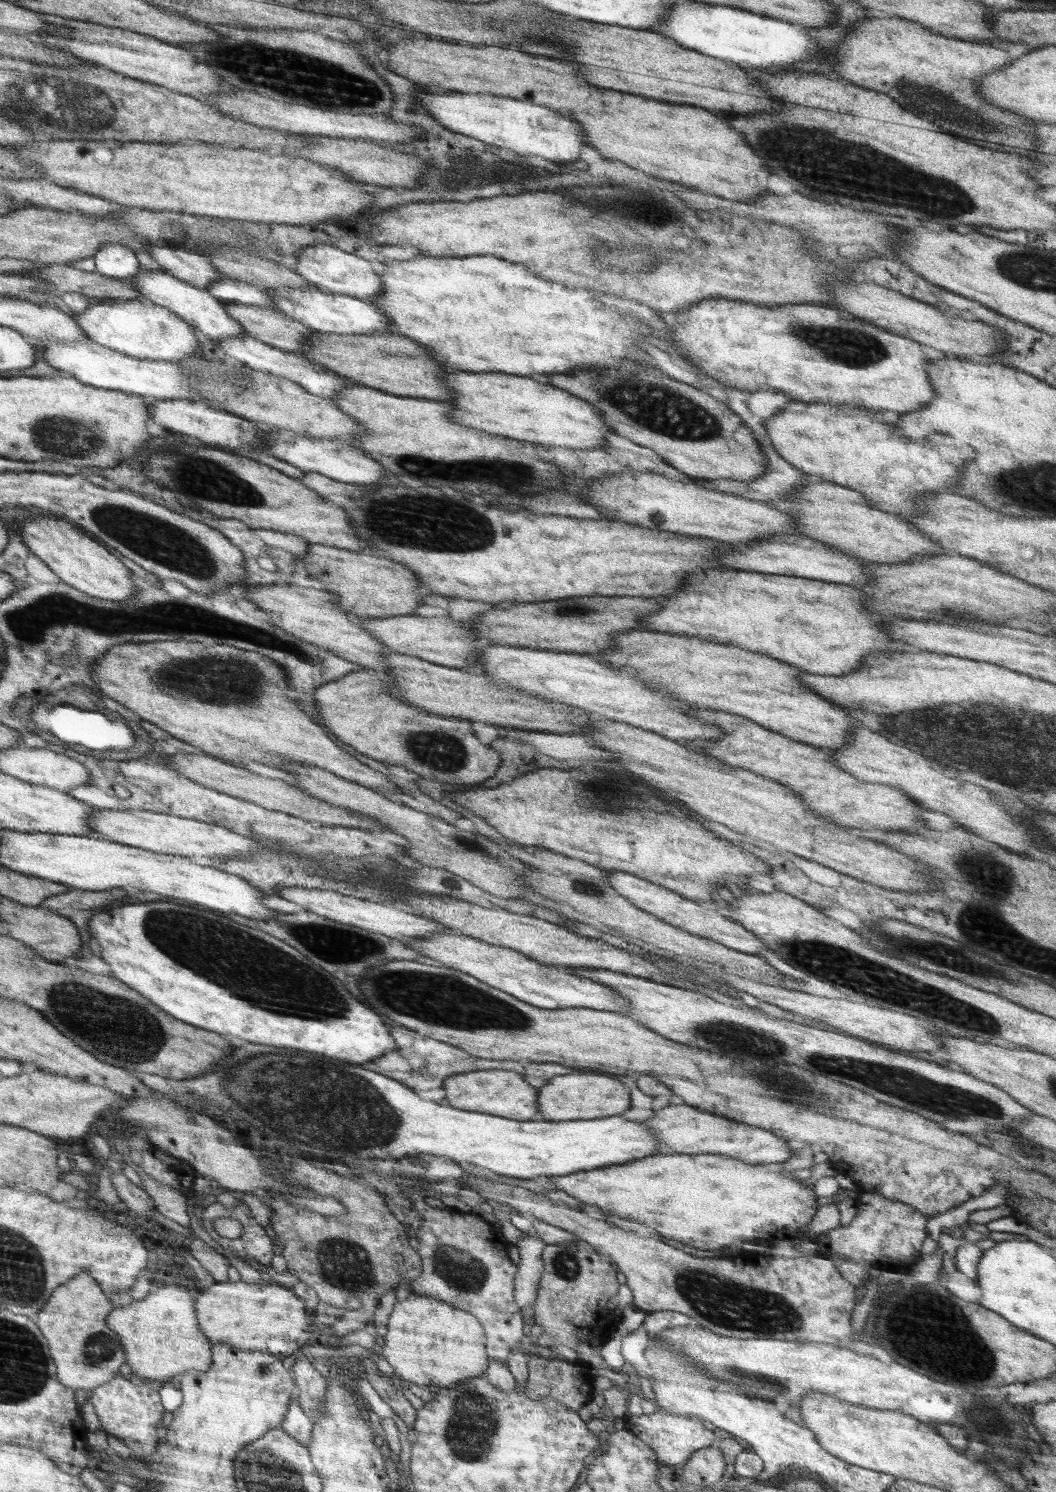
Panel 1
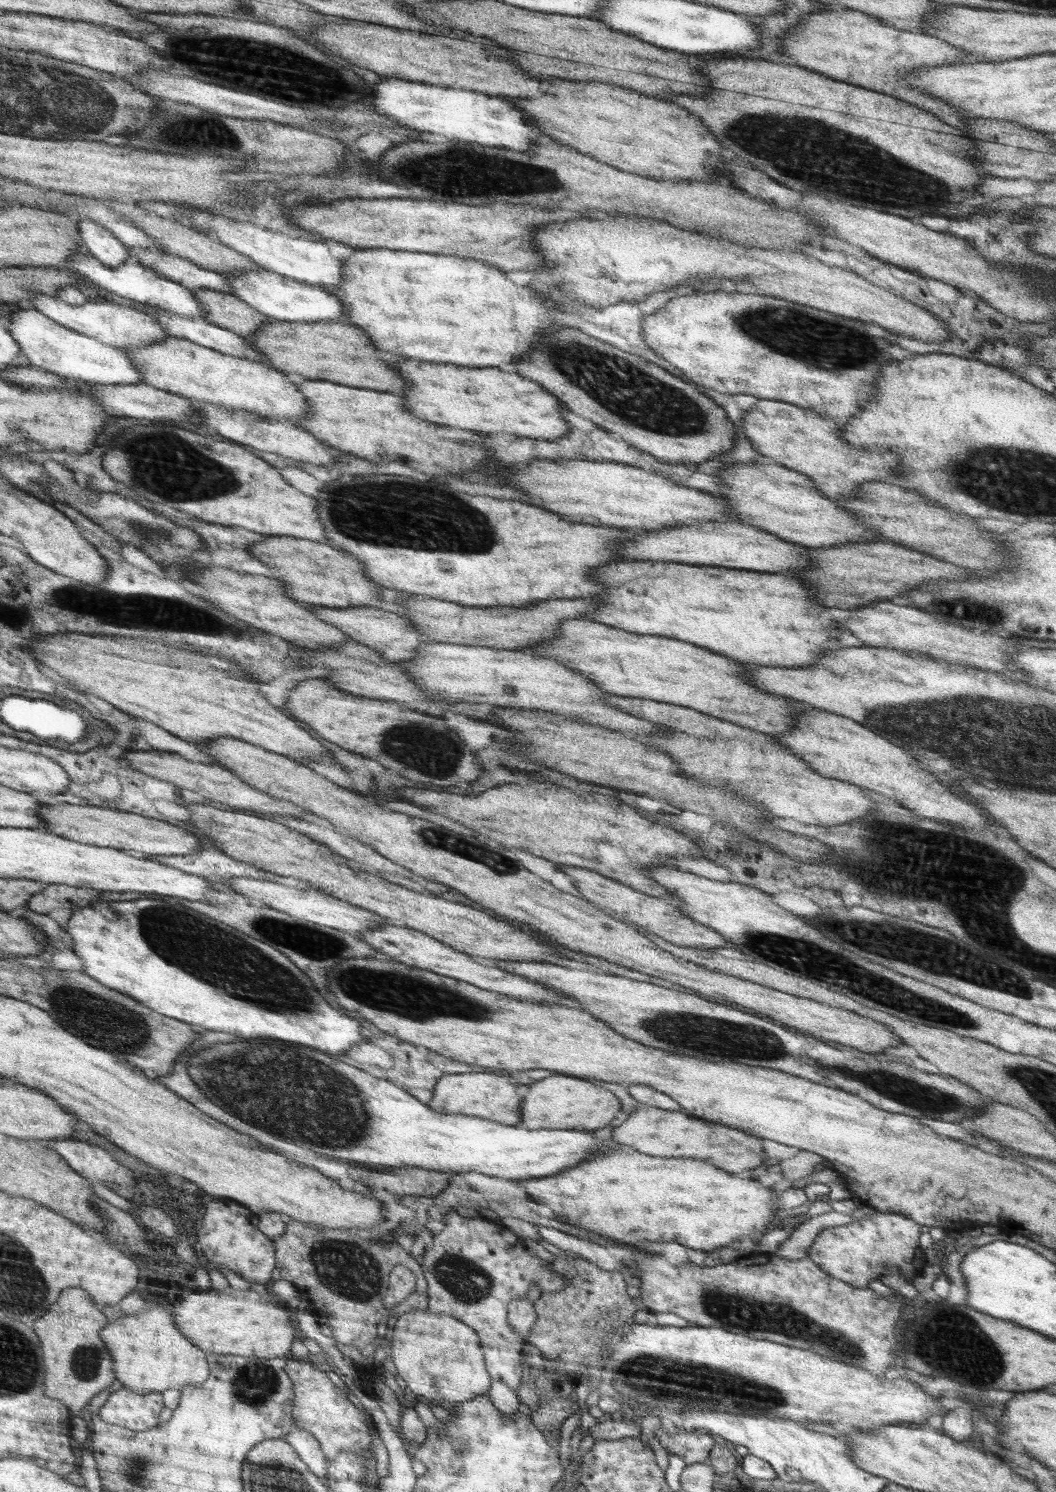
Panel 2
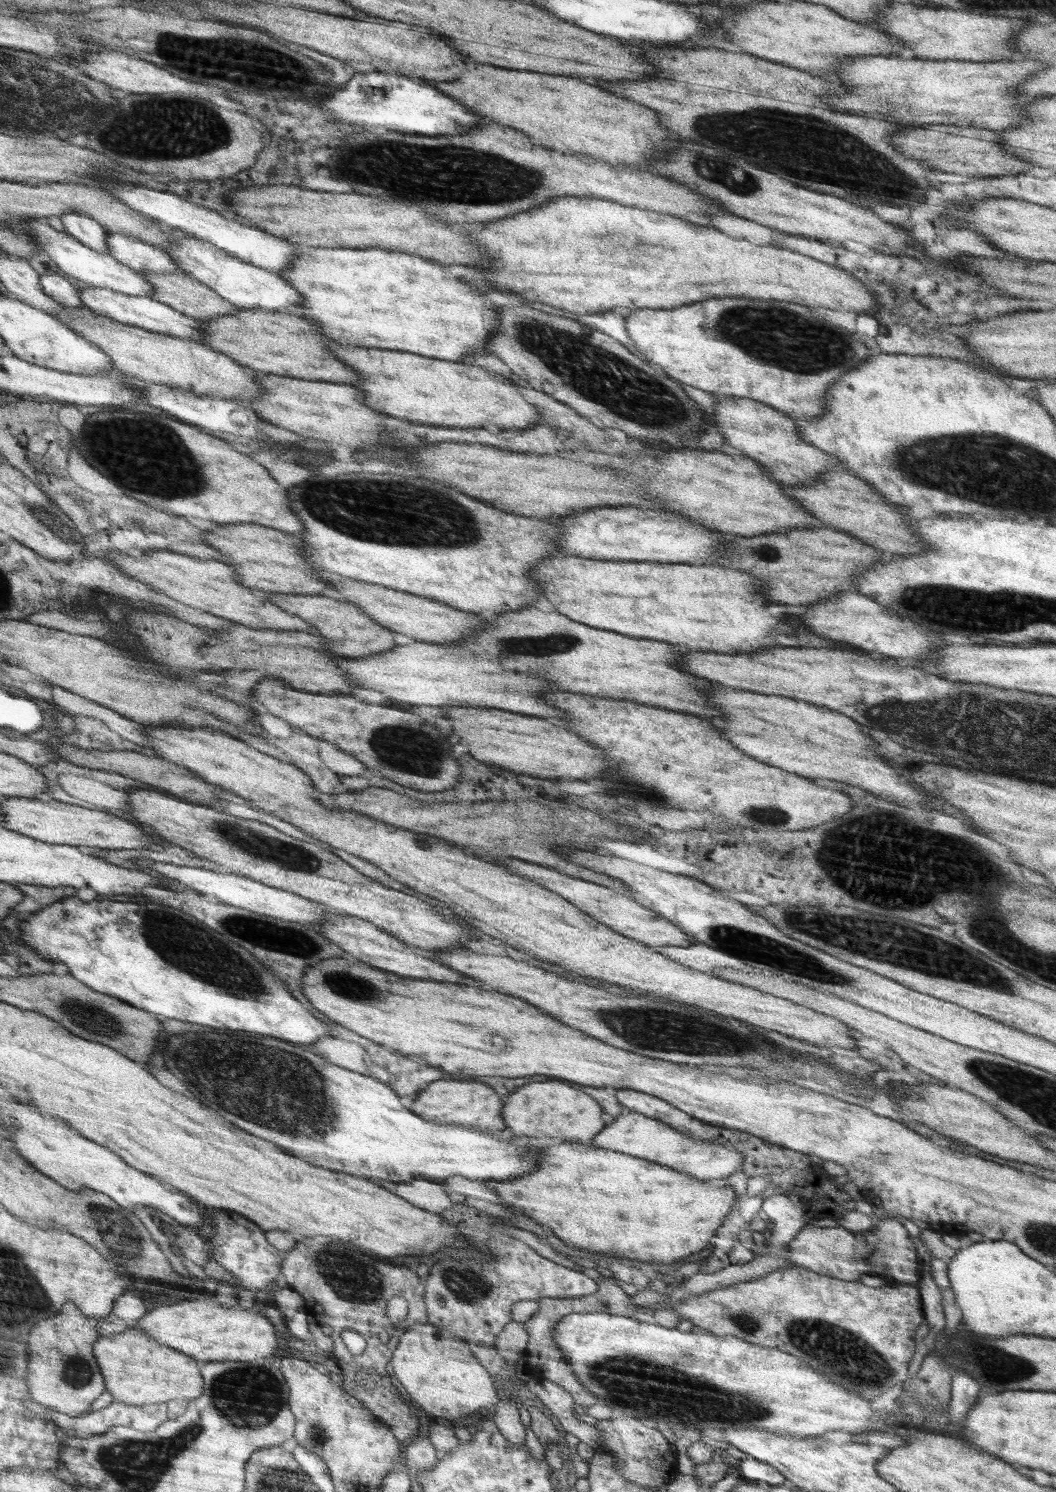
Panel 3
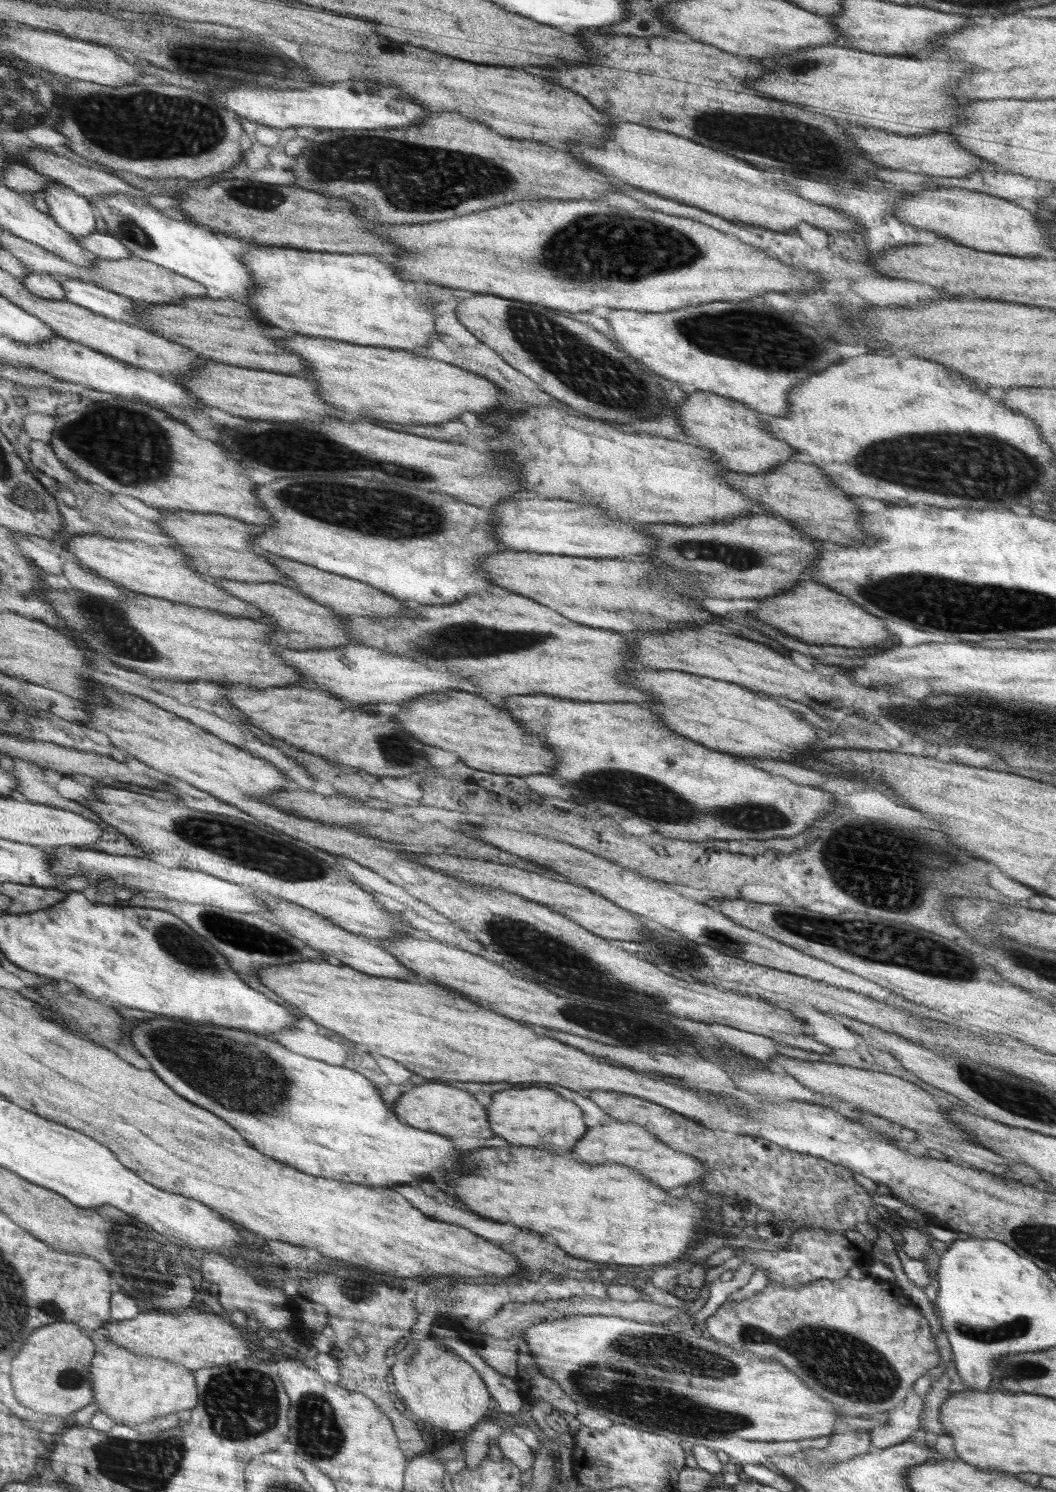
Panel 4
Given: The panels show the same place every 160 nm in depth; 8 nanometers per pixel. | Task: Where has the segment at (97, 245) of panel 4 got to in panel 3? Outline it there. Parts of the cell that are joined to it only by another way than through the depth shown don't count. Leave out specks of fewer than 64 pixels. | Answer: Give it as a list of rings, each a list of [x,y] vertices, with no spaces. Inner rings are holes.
[[[109,232],[107,236],[107,253],[113,255],[118,262],[133,267],[134,270],[175,272],[187,275],[162,248],[155,247],[136,237]]]

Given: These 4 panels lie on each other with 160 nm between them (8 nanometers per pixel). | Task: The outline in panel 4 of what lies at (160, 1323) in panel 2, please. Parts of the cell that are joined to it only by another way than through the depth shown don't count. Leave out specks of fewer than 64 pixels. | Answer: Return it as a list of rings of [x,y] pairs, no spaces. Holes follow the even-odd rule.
[[[109,1341],[105,1349],[93,1358],[91,1371],[95,1384],[93,1402],[118,1425],[130,1427],[197,1406],[197,1381],[192,1370],[163,1358],[135,1354],[115,1342]]]

